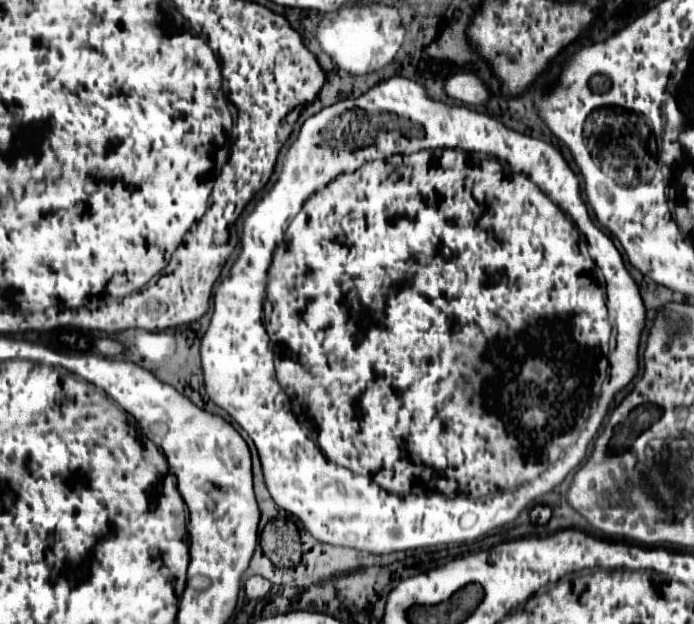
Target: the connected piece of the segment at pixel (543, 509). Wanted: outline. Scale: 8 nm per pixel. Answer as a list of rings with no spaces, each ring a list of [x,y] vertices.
[[[536,504],[530,512],[530,518],[534,524],[546,524],[552,516],[552,508],[550,506],[544,506],[544,504]]]

